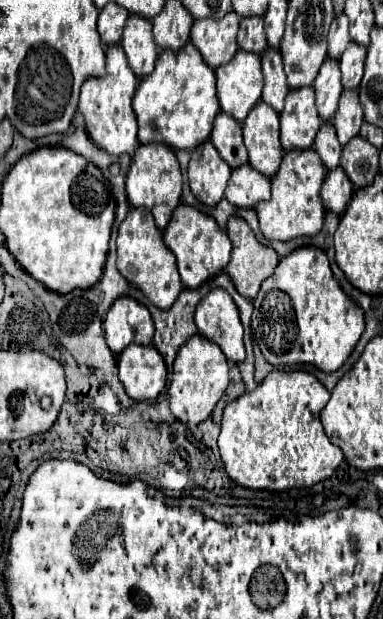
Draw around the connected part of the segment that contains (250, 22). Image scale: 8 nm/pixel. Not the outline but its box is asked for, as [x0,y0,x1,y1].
[237,16,267,54]

